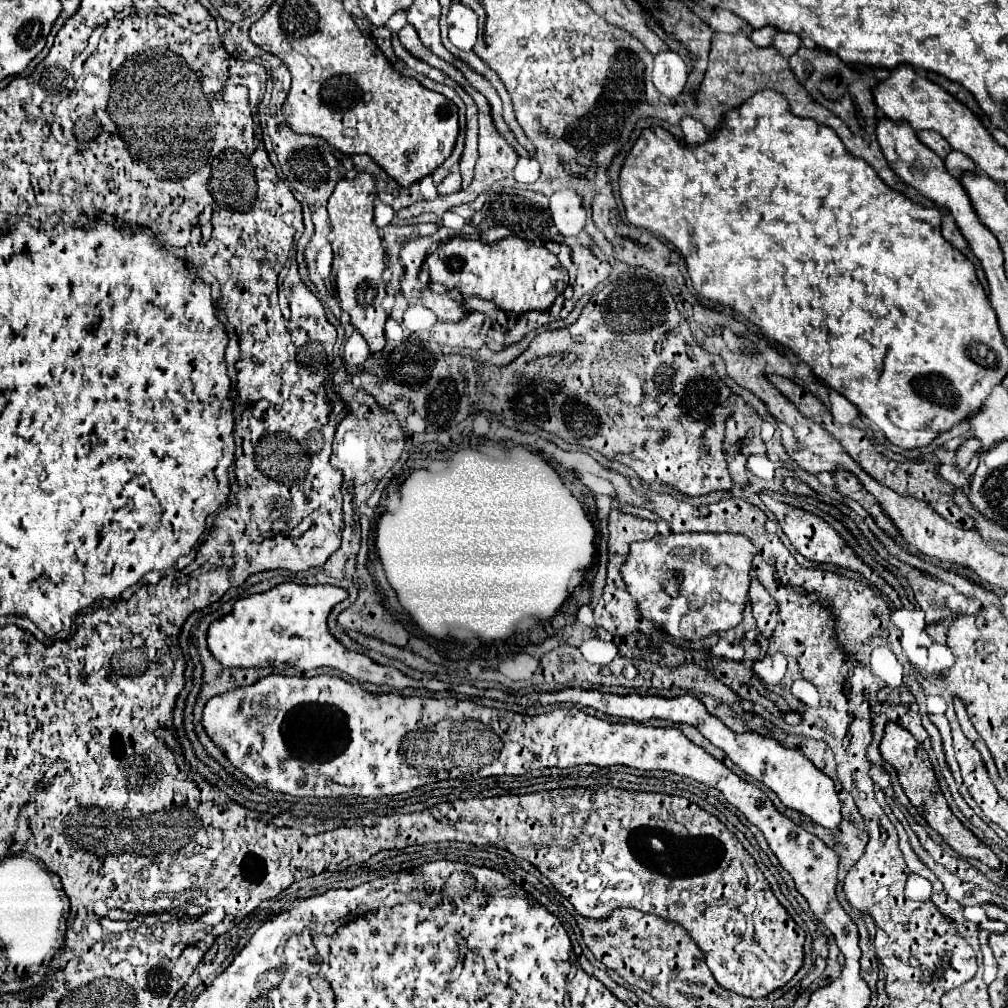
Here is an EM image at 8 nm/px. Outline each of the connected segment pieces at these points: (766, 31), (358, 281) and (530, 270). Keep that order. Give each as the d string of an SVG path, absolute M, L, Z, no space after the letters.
M761 27L761 29L755 29L749 37L757 47L769 47L769 45L773 45L773 39L777 33L779 31L775 27Z
M359 173L355 179L341 179L337 183L337 187L333 189L333 195L329 197L327 211L329 211L331 229L335 233L335 239L331 245L333 245L333 275L335 275L335 285L337 285L339 307L351 315L351 325L363 335L371 353L377 353L385 347L383 325L385 325L387 313L381 307L381 301L385 297L385 283L381 281L381 273L385 269L385 263L383 263L385 251L377 235L377 227L373 225L373 201L375 201L375 181L369 173Z
M463 237L447 239L429 253L427 267L431 283L439 283L445 289L455 287L463 297L471 295L495 301L499 309L513 313L549 309L555 297L561 295L569 285L569 275L553 253L519 237L505 237L495 243L471 241Z

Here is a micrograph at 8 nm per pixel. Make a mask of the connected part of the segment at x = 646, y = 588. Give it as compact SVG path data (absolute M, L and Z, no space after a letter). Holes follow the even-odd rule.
M669 533L655 535L649 541L637 541L631 545L625 563L621 565L621 577L629 595L637 601L637 609L641 617L653 621L665 633L675 639L685 641L701 641L713 633L721 633L737 627L743 621L743 609L749 599L751 585L751 567L757 551L749 539L735 533ZM667 573L681 573L677 595L667 595L663 585L667 581Z

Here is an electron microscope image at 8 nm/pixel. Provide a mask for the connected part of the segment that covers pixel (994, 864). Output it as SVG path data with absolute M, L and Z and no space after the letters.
M889 723L885 727L885 735L881 739L879 751L881 751L883 761L887 761L897 771L899 783L901 783L905 795L909 797L911 805L923 815L923 819L931 825L931 829L935 829L957 855L973 857L973 859L979 859L981 863L985 863L991 869L999 869L1001 863L999 863L997 855L983 841L979 841L967 827L963 827L963 823L951 813L951 809L949 809L949 805L947 805L947 801L945 801L945 797L939 789L939 783L935 779L935 773L933 773L933 767L929 763L925 749L913 739L913 735L907 729L903 729L897 723Z

